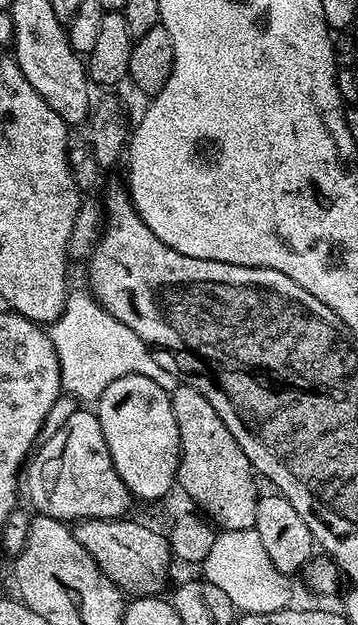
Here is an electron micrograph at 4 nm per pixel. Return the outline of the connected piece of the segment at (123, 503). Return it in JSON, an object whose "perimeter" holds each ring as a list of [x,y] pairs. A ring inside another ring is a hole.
{"perimeter":[[[78,408],[50,440],[39,445],[27,465],[25,480],[30,500],[35,506],[33,509],[60,521],[119,518],[128,512],[127,508],[132,504],[131,494],[114,468],[113,458],[102,433],[101,422],[93,411],[86,408]]]}

